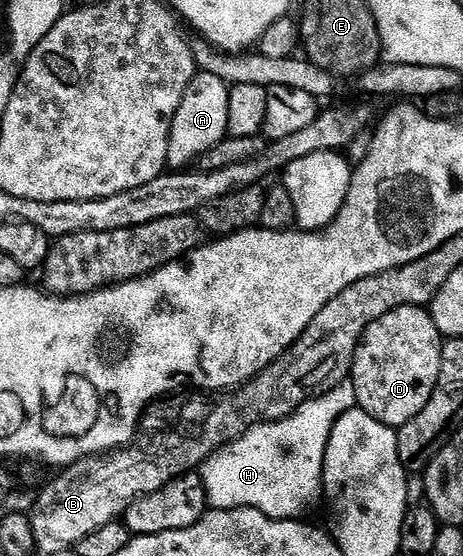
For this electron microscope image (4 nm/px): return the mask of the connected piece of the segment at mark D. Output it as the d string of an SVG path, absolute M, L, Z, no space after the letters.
M399 307L386 313L386 317L371 323L366 333L360 338L360 344L356 350L356 356L352 358L350 368L350 382L356 390L356 407L370 413L370 417L382 421L387 427L398 429L406 425L406 421L414 421L414 417L418 417L418 413L426 409L426 401L430 401L438 385L444 345L445 340L436 327L436 322L423 307Z

